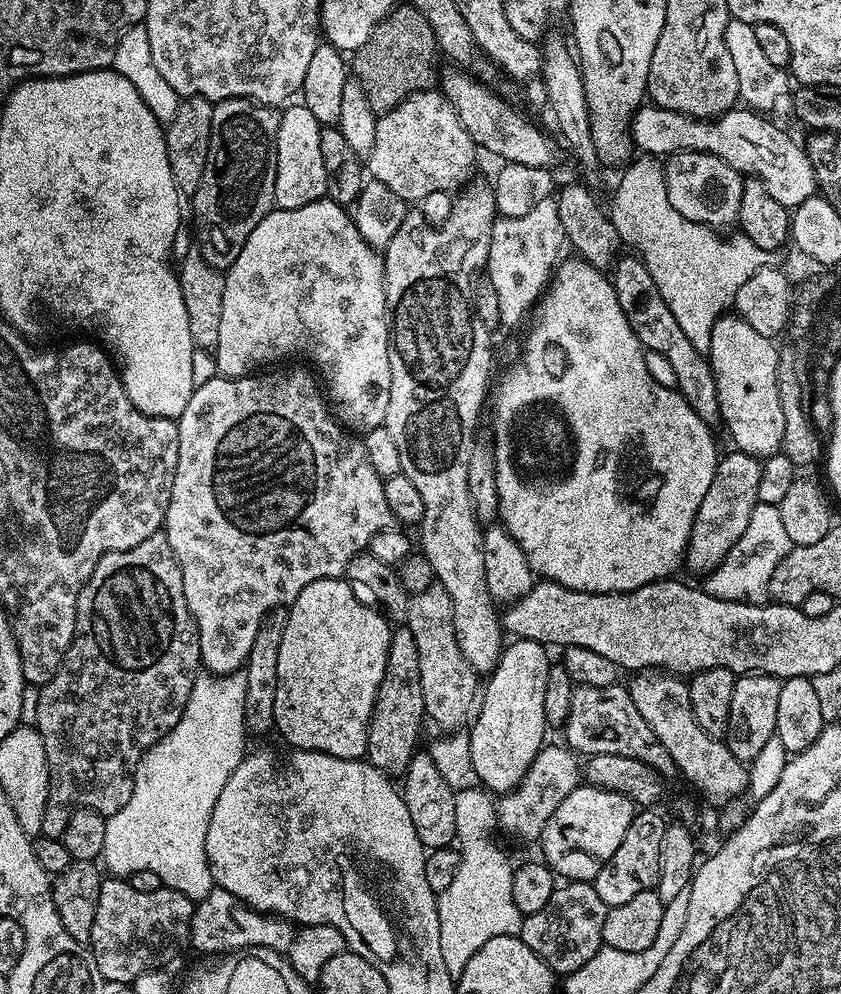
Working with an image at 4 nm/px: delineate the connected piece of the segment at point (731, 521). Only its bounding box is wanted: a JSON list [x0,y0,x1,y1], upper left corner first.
[686,450,761,574]

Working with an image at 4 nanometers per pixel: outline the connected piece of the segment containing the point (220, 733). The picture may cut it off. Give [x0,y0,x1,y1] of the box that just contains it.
[102,670,247,902]

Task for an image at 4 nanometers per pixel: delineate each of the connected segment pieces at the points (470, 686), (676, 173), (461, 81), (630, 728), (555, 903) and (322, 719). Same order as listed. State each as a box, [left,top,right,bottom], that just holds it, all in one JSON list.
[[406,590,478,730],[663,152,744,230],[438,66,556,169],[562,682,674,774],[518,882,609,974],[274,579,393,760]]

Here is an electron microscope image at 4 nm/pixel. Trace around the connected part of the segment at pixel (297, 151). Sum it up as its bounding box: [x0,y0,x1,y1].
[274,102,328,208]

